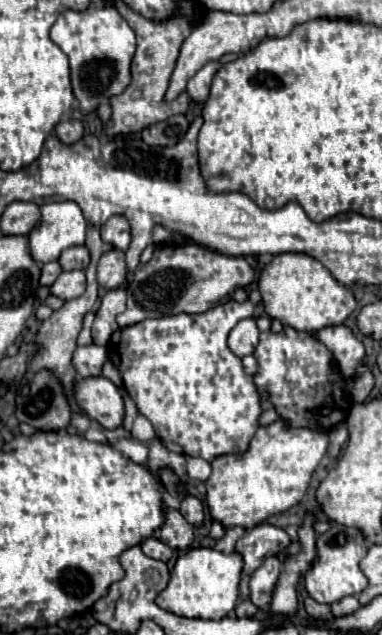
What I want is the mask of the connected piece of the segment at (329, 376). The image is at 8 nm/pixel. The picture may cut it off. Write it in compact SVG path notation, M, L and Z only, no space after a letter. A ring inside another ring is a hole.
M292 327L280 333L260 333L254 357L258 361L254 385L258 387L258 395L268 393L278 419L286 421L290 427L314 427L314 431L330 431L340 421L346 421L352 405L346 395L346 379L330 349L314 335Z

